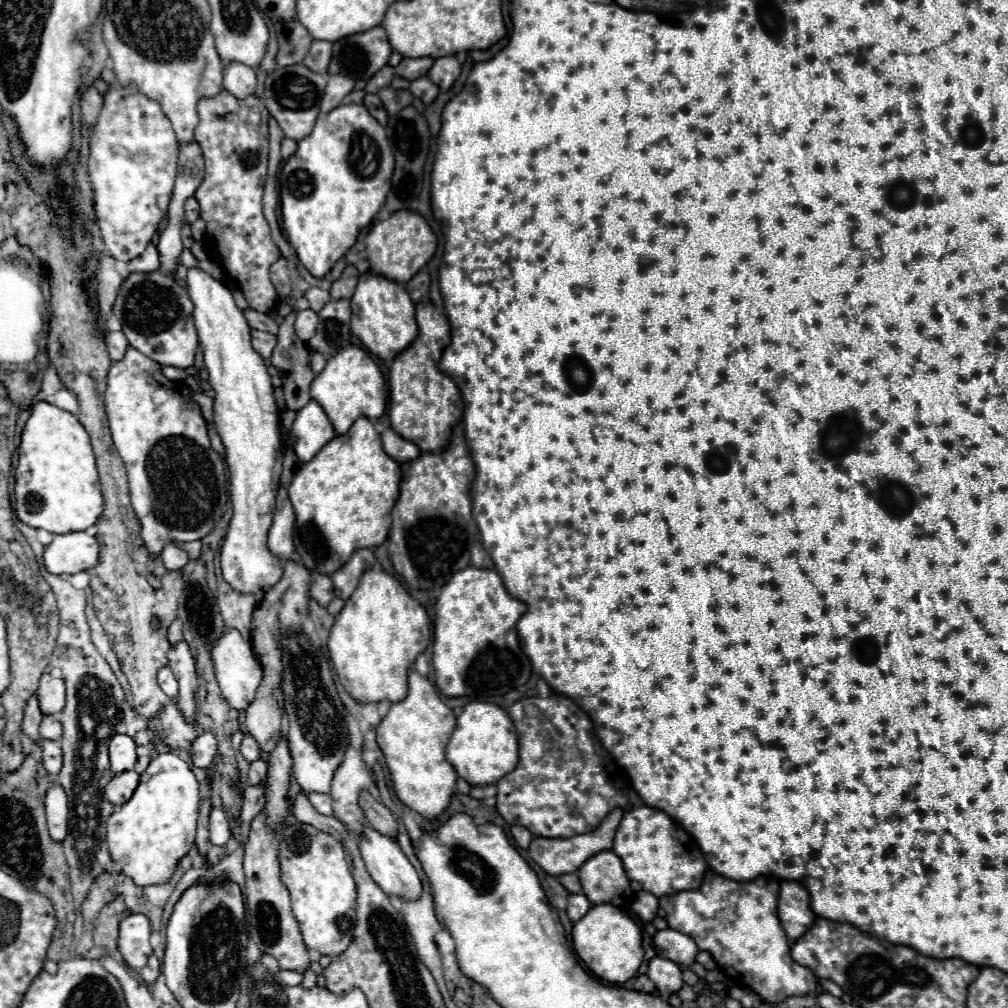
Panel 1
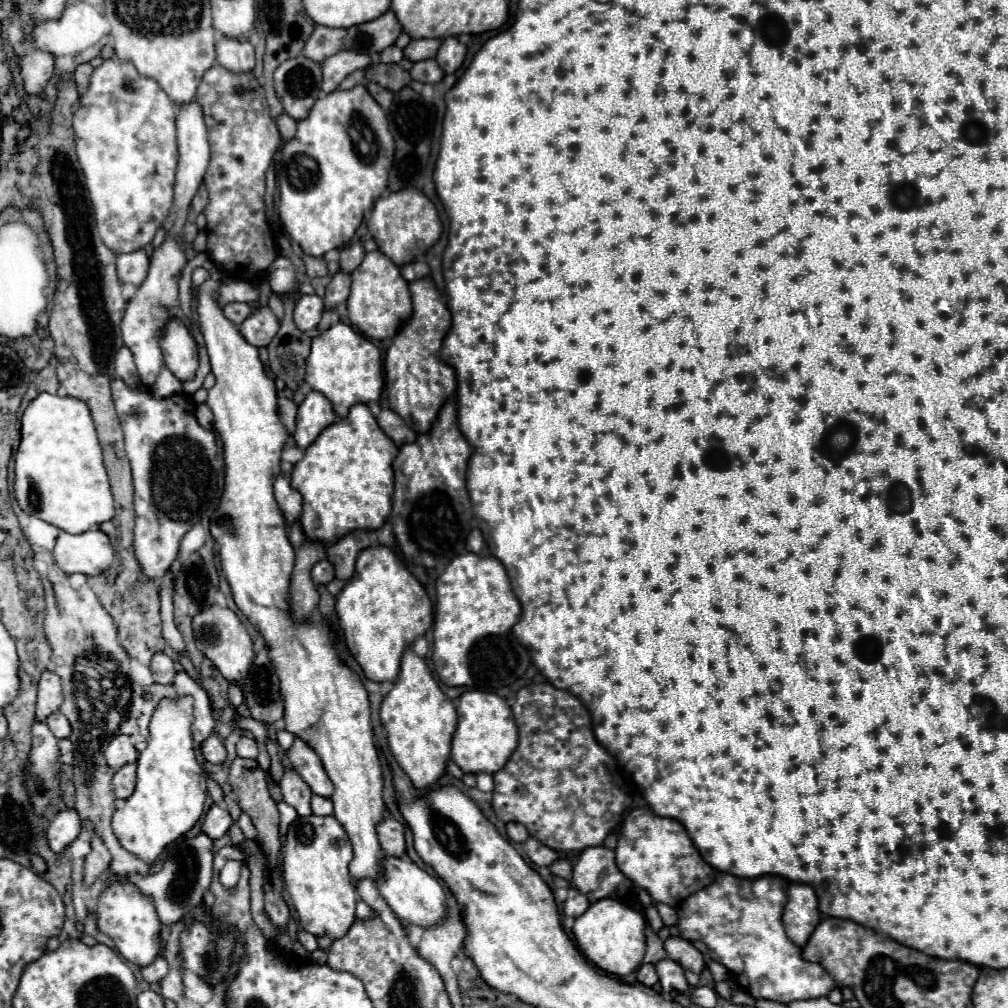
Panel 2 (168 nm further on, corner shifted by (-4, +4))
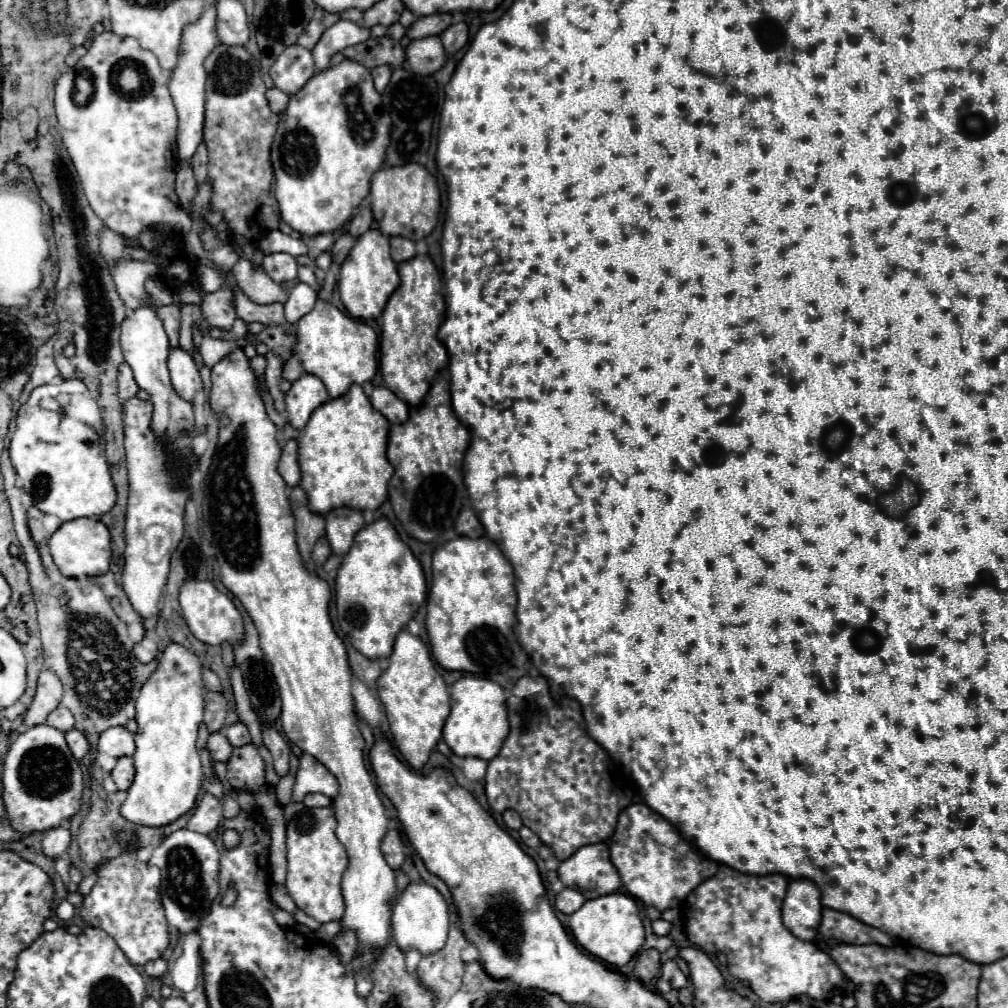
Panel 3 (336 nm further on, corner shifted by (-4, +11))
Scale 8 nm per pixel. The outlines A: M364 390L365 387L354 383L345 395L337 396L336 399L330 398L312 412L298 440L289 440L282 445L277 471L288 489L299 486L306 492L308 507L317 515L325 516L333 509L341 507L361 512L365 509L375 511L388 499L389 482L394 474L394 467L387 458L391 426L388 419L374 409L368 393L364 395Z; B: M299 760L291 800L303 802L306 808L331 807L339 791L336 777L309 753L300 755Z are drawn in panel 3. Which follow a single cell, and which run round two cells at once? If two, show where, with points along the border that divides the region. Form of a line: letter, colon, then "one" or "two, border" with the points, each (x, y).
A: two, border (297, 440), (297, 462), (300, 471), (299, 485)
B: two, border (332, 799), (321, 792), (308, 792), (303, 797), (303, 801)

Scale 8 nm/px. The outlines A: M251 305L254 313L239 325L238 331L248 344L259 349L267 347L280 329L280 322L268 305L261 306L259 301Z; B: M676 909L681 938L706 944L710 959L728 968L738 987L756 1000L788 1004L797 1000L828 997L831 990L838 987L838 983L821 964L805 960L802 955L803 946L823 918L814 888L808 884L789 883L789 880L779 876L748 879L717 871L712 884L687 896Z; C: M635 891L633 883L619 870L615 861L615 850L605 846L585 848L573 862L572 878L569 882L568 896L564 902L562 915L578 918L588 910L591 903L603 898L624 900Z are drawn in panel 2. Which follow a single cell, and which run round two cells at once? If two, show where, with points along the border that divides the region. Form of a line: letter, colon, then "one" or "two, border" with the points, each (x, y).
A: one
B: two, border (789, 883), (786, 889), (786, 901), (783, 905), (781, 919), (785, 935), (802, 948)
C: two, border (569, 886), (574, 886), (590, 903)

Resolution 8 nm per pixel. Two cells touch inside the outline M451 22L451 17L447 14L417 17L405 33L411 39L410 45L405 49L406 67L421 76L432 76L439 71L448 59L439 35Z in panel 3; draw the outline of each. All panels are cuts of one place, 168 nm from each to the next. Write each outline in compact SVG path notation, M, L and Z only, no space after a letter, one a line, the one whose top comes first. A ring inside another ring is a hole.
M436 14L425 17L417 17L416 22L407 28L408 39L411 41L428 38L430 36L439 36L447 27L450 26L452 20L450 15Z
M439 36L411 41L405 52L406 67L421 76L432 76L446 64L448 59Z

